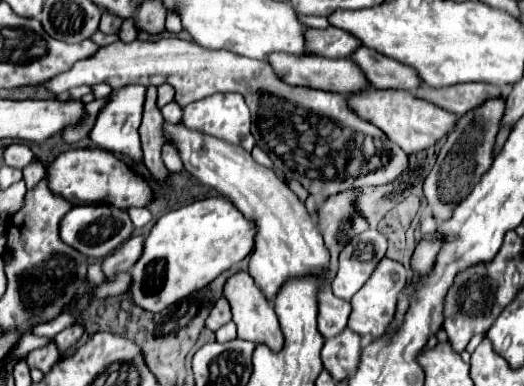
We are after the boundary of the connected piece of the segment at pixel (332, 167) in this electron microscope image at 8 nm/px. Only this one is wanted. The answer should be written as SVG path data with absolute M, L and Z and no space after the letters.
M161 37L157 41L131 41L131 43L115 41L107 47L101 47L93 57L77 61L71 71L51 79L49 83L45 83L45 87L59 95L79 85L97 85L97 83L109 83L113 89L121 89L125 85L135 85L135 83L145 87L149 85L159 87L163 83L169 83L175 89L175 101L181 107L193 101L211 97L215 93L227 93L227 91L241 93L253 115L251 131L257 145L271 157L275 169L279 169L287 179L299 181L315 197L331 197L341 191L351 191L351 189L357 189L359 183L361 187L383 185L387 181L397 179L407 169L407 153L403 153L397 145L393 145L387 139L387 135L381 133L381 129L357 117L347 107L347 101L343 95L309 89L309 87L287 85L275 77L273 69L269 69L265 61L253 61L237 53L201 49L201 45L179 37Z

